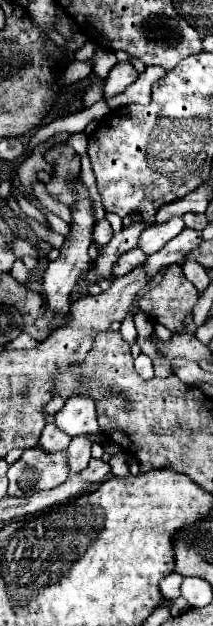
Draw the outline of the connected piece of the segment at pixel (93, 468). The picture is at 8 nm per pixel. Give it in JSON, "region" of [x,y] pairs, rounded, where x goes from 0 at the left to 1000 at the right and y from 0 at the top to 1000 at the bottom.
{"region":[[[427,732],[408,748],[390,751],[399,764],[427,764],[427,770],[484,770],[521,760],[521,744],[512,738],[484,738],[474,732]]]}

